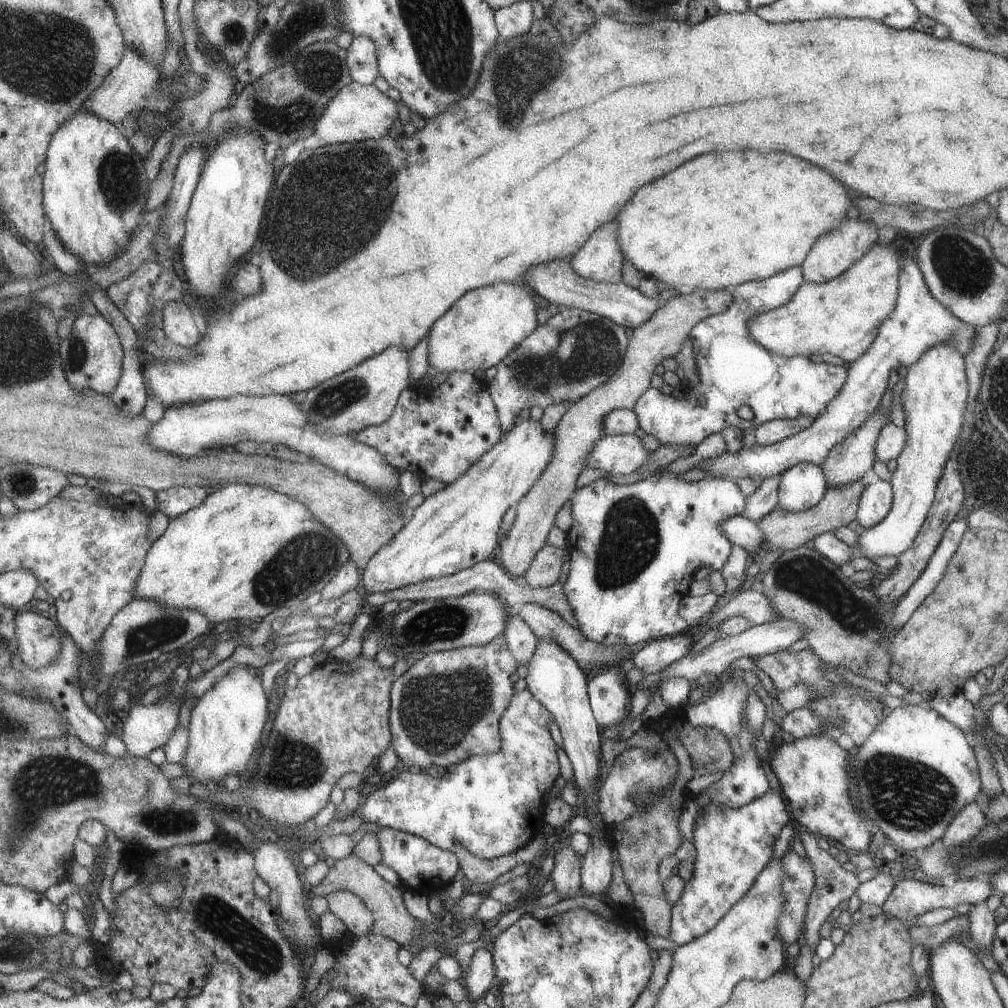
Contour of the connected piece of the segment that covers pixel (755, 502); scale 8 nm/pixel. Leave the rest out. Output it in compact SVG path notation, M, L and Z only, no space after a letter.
M779 476L764 479L762 485L746 500L746 511L742 514L747 520L761 520L779 504Z

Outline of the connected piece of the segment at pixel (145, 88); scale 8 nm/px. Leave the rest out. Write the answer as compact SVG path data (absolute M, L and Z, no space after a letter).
M126 49L126 58L112 71L106 82L86 101L86 108L116 126L122 126L126 117L136 110L150 109L156 113L169 112L177 102L166 96L160 88L162 72L150 60L142 58L138 52Z

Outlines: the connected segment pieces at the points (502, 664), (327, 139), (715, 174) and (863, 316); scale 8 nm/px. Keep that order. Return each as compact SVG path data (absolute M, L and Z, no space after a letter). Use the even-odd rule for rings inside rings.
M504 633L483 646L461 647L450 651L418 656L404 674L396 678L392 689L392 744L404 765L415 771L427 771L431 766L450 769L475 755L490 755L502 748L501 720L509 709L514 686L510 676L516 672L517 660L509 652Z
M352 81L326 104L322 116L314 124L314 134L324 144L376 140L376 138L388 134L390 126L394 126L394 122L398 119L398 104L396 101L380 91L374 83L361 85Z
M746 150L746 152L710 152L696 156L694 160L688 160L682 164L682 168L676 168L674 172L642 186L638 190L638 196L622 208L622 216L618 218L618 246L622 248L622 256L626 256L635 268L644 272L646 277L653 278L656 282L662 282L668 287L677 290L720 290L737 287L739 284L748 281L761 281L778 274L787 268L801 266L806 260L806 255L813 250L814 243L820 236L830 234L836 226L844 222L844 212L846 208L852 206L850 198L846 198L846 188L834 180L828 172L822 168L816 168L814 164L794 158L790 154L780 154L780 152L770 152L770 154L760 154L756 150Z
M878 244L856 264L824 284L805 282L793 299L749 322L750 336L773 354L791 358L825 353L852 363L860 359L876 340L882 323L898 300L898 272L902 270L900 250L894 244Z

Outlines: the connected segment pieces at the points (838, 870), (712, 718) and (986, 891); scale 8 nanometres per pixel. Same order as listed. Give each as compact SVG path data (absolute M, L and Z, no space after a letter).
M802 833L800 839L806 848L806 857L813 862L816 872L816 884L813 895L809 900L809 910L805 920L805 936L804 944L815 949L820 943L820 930L827 918L838 909L840 904L845 900L849 900L856 890L859 888L860 882L856 870L848 871L843 868L843 865L830 855L830 852L822 850L817 844L818 837L814 834Z
M726 680L706 702L685 705L688 724L720 730L728 739L737 759L741 755L738 732L741 732L741 716L747 704L751 687L745 680Z
M903 879L898 881L892 893L888 896L887 902L884 902L882 909L884 914L895 917L906 924L916 924L916 917L923 915L928 911L939 908L950 908L956 910L957 905L977 903L986 901L989 897L996 894L993 884L982 882L977 879L960 879L956 882L947 882L943 886L933 886L932 884L919 882L912 879Z

